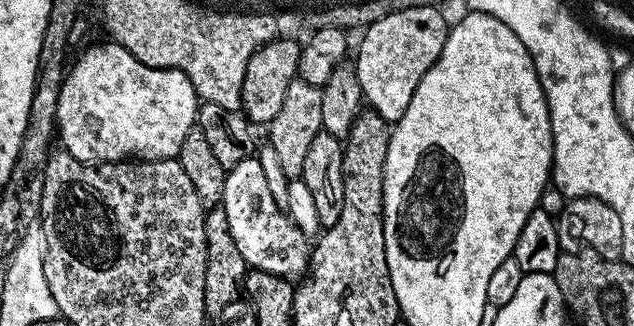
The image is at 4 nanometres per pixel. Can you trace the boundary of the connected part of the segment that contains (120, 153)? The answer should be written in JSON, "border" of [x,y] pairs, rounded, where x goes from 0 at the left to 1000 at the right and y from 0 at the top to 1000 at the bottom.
{"border":[[[177,129],[164,132],[166,135],[144,138],[117,196],[114,187],[112,206],[104,218],[103,248],[93,276],[93,325],[90,328],[88,414],[93,420],[95,451],[101,457],[101,463],[110,466],[118,485],[132,491],[137,503],[150,503],[155,497],[197,497],[202,491],[271,491],[284,482],[289,423],[295,423],[295,411],[309,383],[311,334],[314,328],[311,279],[301,264],[301,252],[292,221],[284,221],[274,209],[240,209],[226,190],[219,190],[219,178],[213,178],[194,141]]]}

